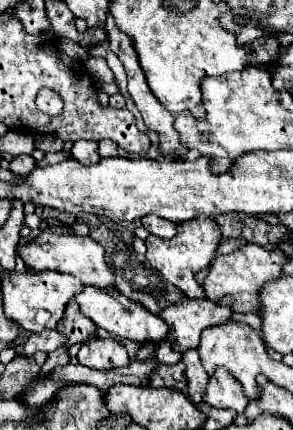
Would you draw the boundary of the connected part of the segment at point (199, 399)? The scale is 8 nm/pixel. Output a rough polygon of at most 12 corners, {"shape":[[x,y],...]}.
{"shape":[[197,350],[183,352],[187,396],[201,410],[209,374]]}

